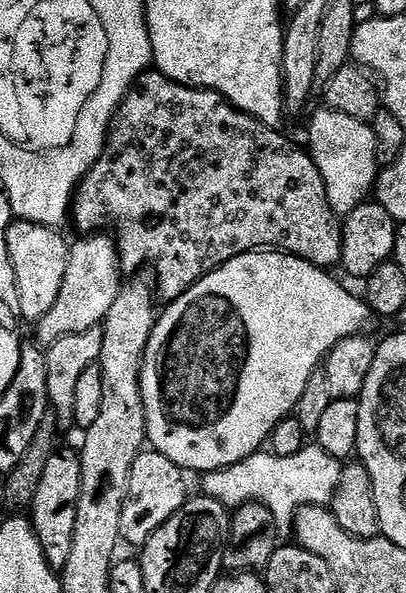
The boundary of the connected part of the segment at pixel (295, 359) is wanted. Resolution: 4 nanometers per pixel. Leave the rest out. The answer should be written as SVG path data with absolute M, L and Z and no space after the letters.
M259 250L257 252L245 252L243 256L237 256L229 260L227 264L221 264L215 272L209 272L203 280L195 282L194 287L187 288L186 293L180 298L169 301L165 305L166 313L157 317L154 329L150 335L150 341L146 343L146 355L142 358L142 374L138 377L138 382L142 387L142 410L146 415L146 439L149 447L155 452L164 454L164 458L172 458L172 462L176 462L176 466L180 466L184 470L189 470L191 473L198 472L197 474L205 474L208 472L215 472L217 468L231 468L233 464L238 464L241 460L247 458L256 451L259 451L269 441L270 432L279 424L281 420L287 419L293 413L300 394L304 394L304 386L308 384L314 373L319 371L320 365L325 361L327 354L338 345L340 341L349 336L359 335L363 331L362 328L369 320L372 320L372 313L370 307L366 304L365 299L353 296L344 285L338 280L333 280L330 277L331 273L324 268L317 268L315 264L310 264L307 260L302 260L299 256L292 256L289 252L280 252L277 250Z

